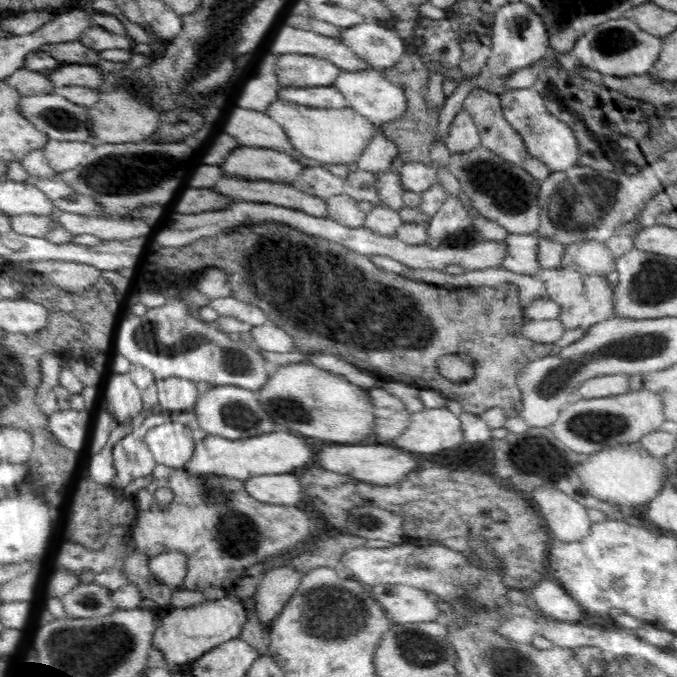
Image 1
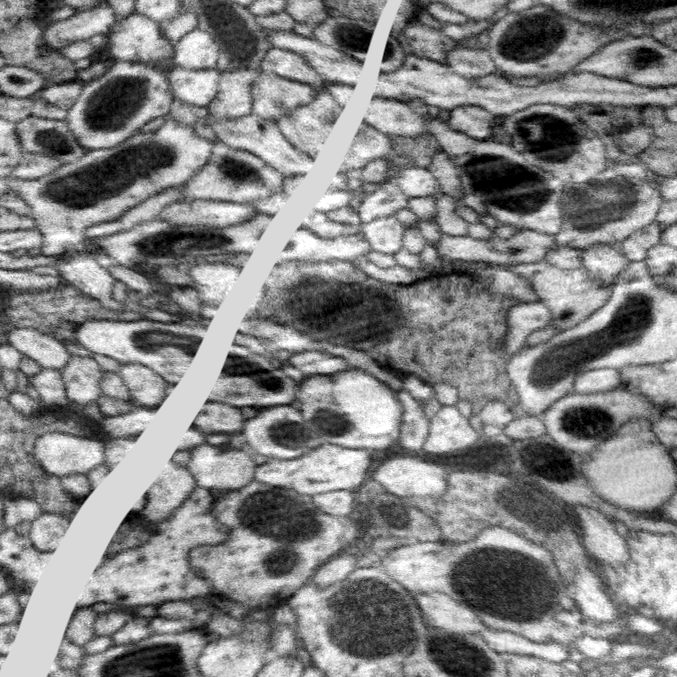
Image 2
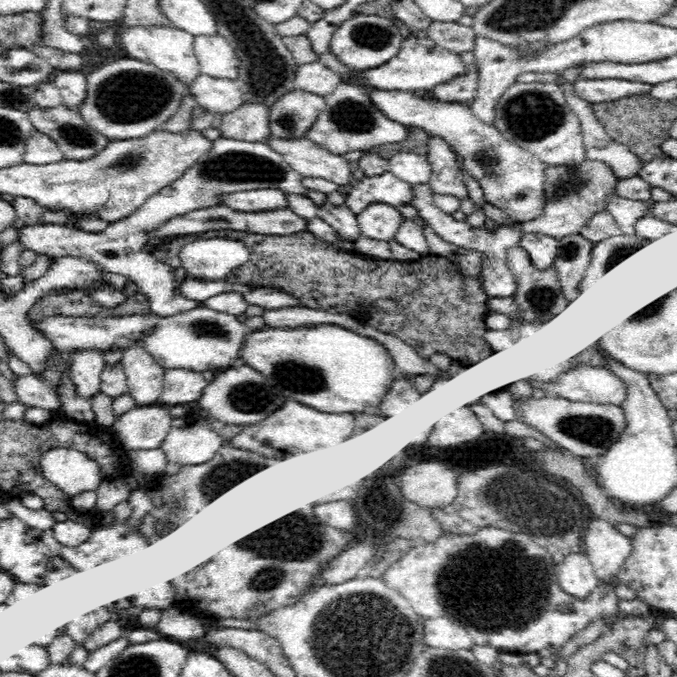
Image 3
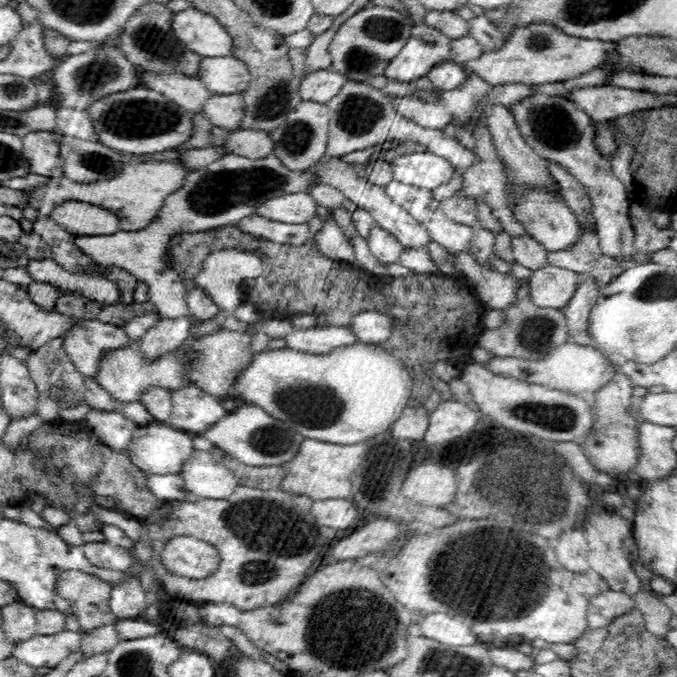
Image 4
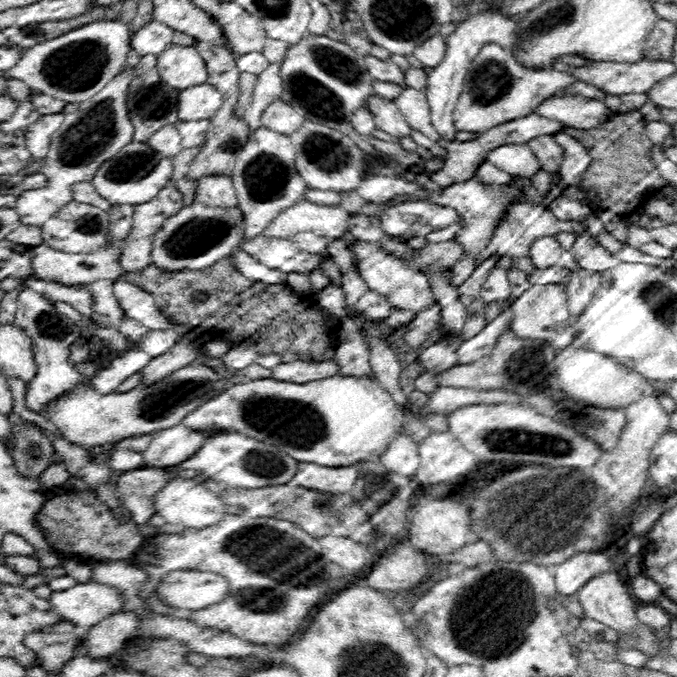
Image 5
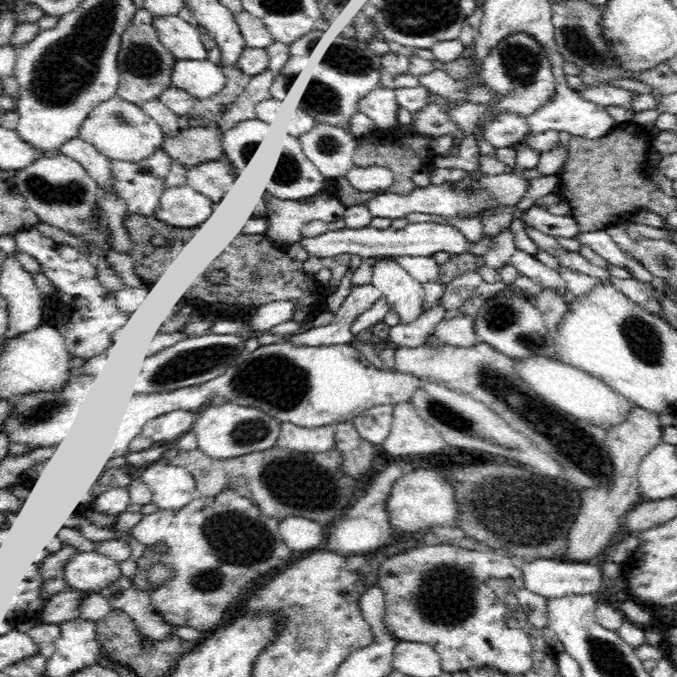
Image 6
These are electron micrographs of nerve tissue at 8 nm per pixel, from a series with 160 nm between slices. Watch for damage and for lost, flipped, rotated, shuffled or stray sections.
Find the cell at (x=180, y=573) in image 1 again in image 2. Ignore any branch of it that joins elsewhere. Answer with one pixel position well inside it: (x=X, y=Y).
(x=157, y=573)

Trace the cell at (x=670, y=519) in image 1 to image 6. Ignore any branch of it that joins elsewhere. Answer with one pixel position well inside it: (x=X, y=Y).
(x=663, y=477)

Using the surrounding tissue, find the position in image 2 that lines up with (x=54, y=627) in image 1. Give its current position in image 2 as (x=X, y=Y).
(x=114, y=656)

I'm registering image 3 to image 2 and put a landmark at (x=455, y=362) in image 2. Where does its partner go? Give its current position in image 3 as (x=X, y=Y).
(x=444, y=334)

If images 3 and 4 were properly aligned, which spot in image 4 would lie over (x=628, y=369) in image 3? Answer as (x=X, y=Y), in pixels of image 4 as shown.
(x=603, y=353)

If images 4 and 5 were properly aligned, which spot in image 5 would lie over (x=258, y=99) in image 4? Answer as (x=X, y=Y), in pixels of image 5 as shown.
(x=218, y=125)

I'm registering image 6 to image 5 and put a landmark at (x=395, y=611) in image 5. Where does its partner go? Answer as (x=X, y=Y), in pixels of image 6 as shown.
(x=338, y=584)

